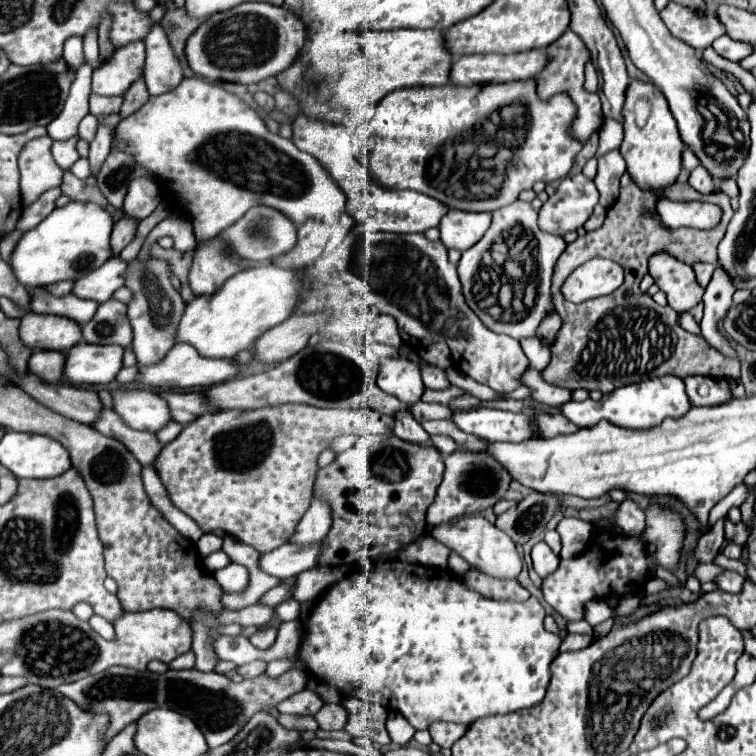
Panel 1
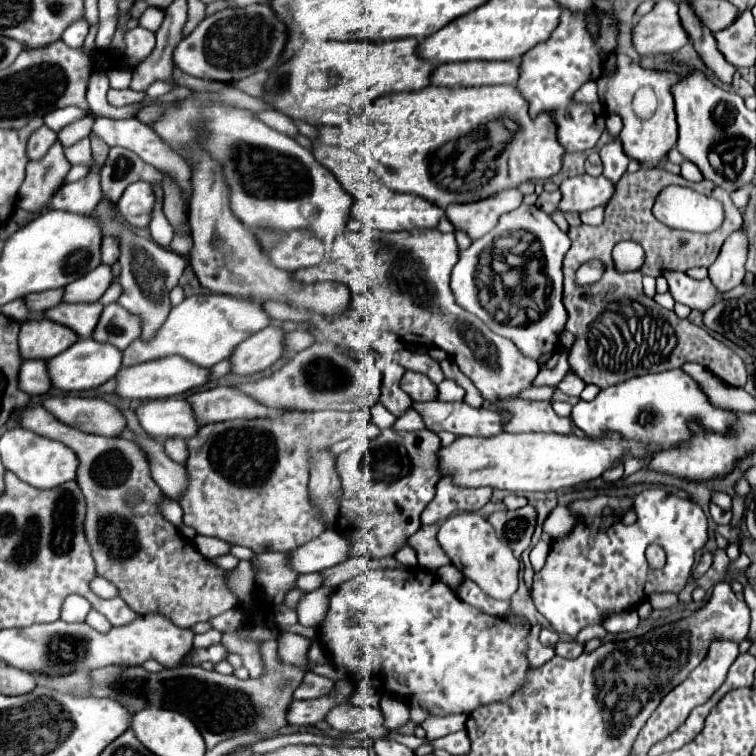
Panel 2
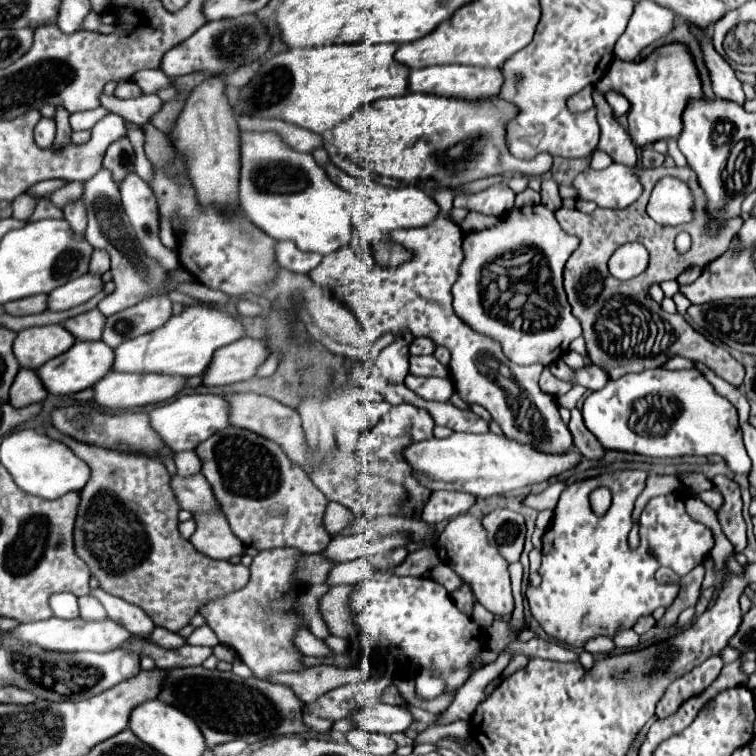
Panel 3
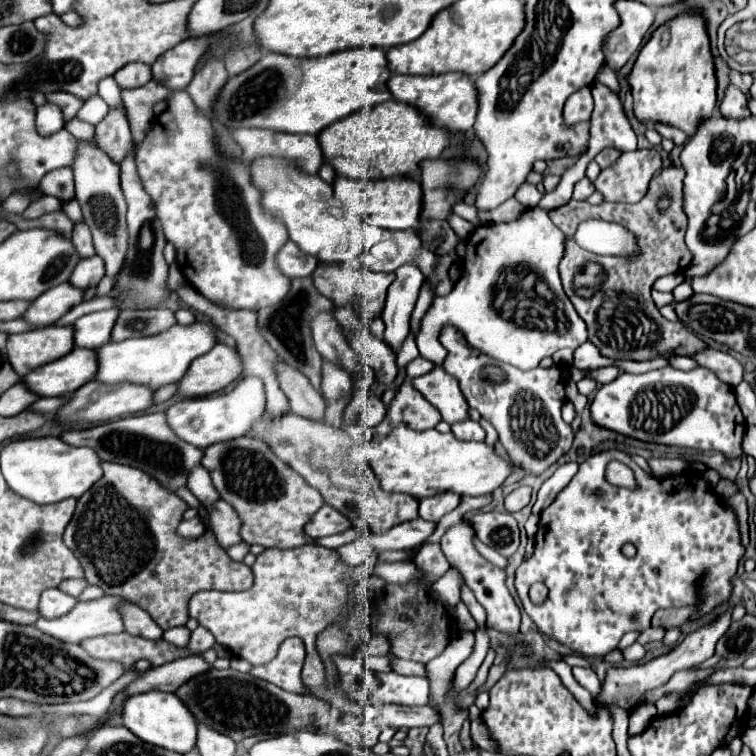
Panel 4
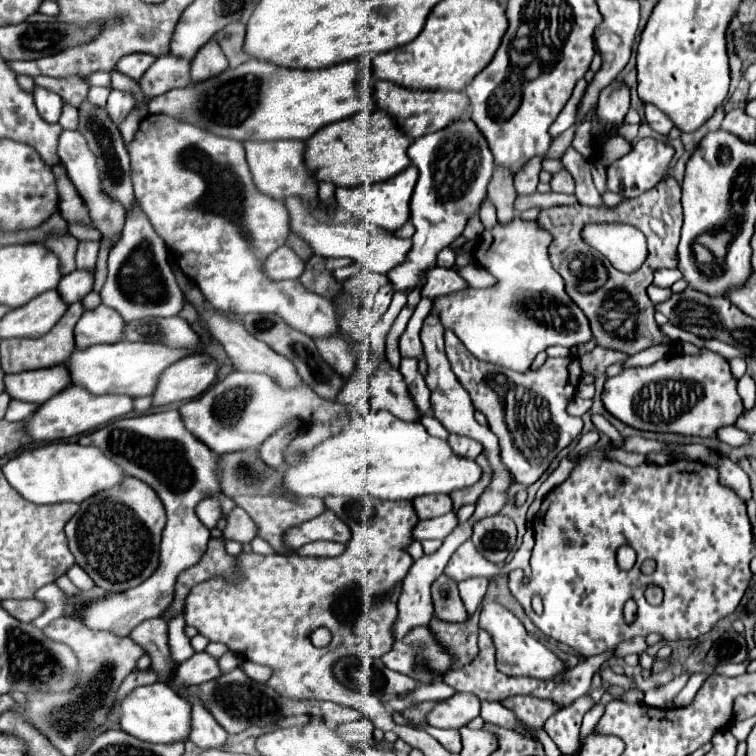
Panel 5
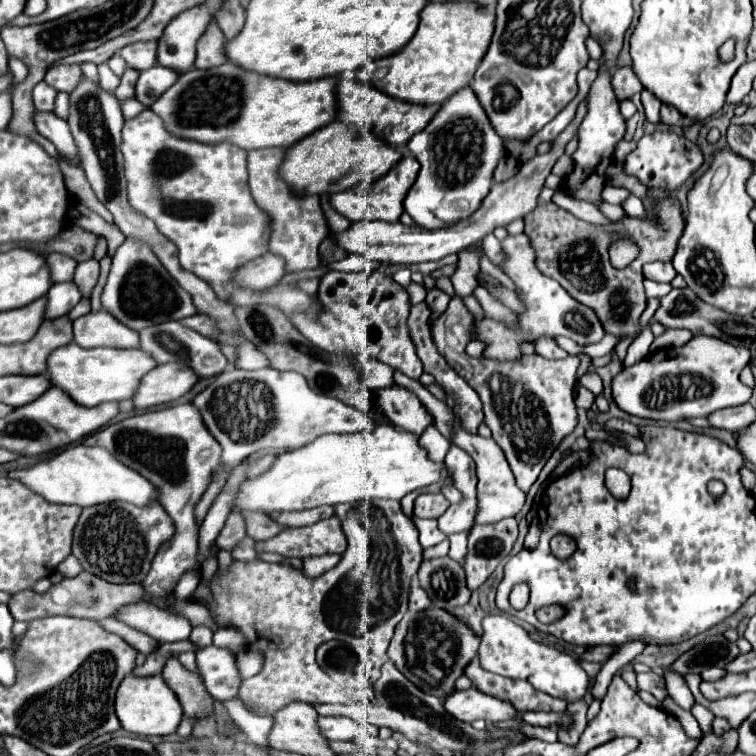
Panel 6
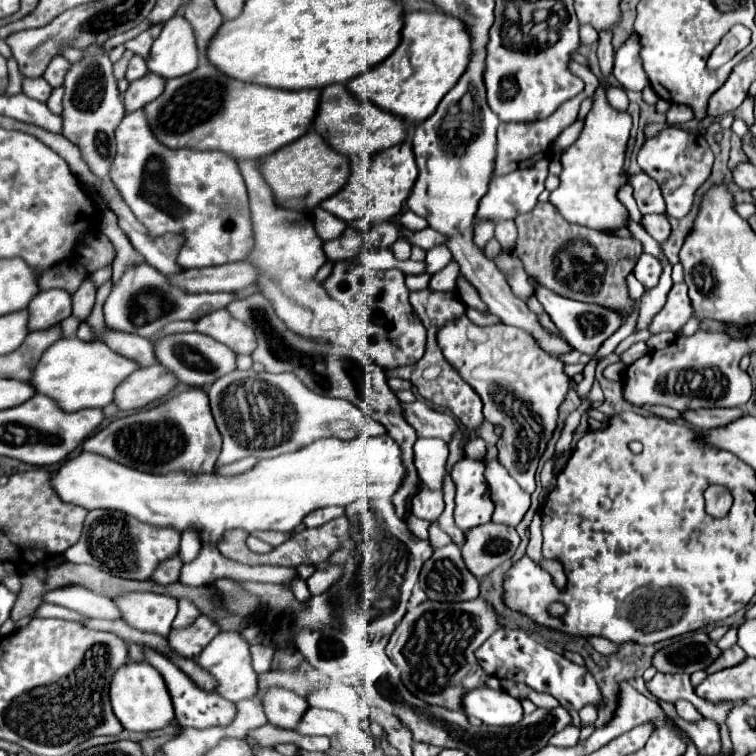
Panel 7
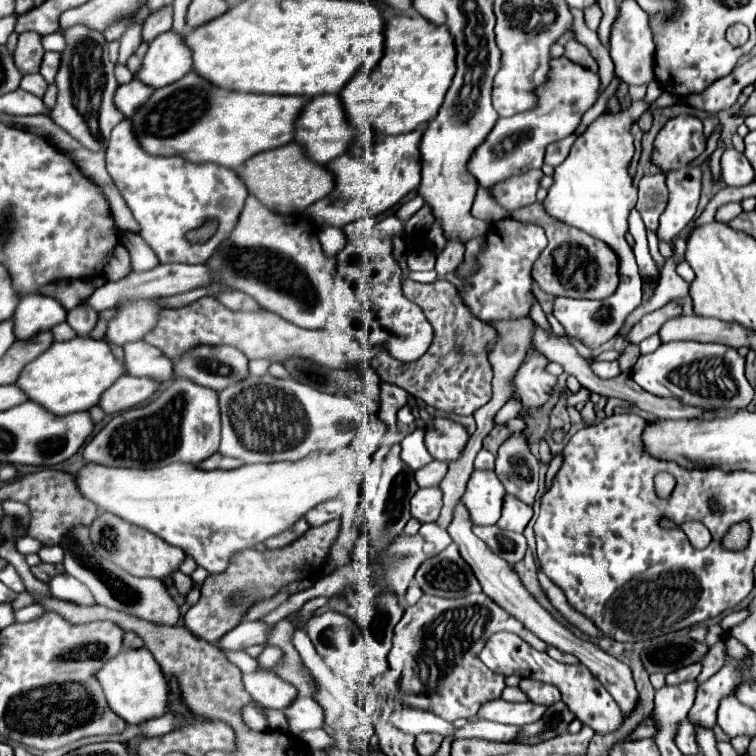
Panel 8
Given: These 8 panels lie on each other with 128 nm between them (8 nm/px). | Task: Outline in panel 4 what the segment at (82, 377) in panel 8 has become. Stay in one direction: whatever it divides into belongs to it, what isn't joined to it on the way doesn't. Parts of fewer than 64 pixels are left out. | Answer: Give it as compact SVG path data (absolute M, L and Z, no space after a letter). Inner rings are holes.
M194 322L192 326L172 326L170 330L148 336L148 338L130 338L122 342L108 342L96 350L98 354L98 370L94 374L94 382L100 384L144 384L150 390L158 390L166 384L178 382L188 370L190 362L202 354L206 354L216 344L214 328L210 324Z

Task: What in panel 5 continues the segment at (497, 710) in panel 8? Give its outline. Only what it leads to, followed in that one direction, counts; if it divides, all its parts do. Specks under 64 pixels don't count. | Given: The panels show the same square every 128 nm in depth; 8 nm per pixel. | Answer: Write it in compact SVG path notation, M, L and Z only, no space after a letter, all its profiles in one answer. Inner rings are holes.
M456 692L452 698L436 702L428 712L428 724L436 728L462 728L476 716L480 716L480 698Z

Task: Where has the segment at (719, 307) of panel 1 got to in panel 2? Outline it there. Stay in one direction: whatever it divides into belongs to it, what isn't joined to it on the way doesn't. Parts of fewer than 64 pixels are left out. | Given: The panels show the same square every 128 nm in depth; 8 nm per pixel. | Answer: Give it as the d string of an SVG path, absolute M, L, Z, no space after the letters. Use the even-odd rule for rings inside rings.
M736 230L724 242L716 262L708 268L708 276L716 284L716 288L726 292L728 288L740 284L746 274L744 270L746 258L748 258L748 236L742 230Z

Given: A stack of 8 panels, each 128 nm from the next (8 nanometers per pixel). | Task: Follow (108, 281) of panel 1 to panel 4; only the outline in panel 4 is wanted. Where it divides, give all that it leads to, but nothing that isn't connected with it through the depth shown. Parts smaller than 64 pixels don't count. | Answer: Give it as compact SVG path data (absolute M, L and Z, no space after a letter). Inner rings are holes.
M64 282L56 288L50 288L42 296L38 296L28 310L24 312L22 320L32 324L34 328L46 328L52 326L56 320L60 320L66 312L70 312L76 304L80 304L84 298L84 292L74 288L72 284Z

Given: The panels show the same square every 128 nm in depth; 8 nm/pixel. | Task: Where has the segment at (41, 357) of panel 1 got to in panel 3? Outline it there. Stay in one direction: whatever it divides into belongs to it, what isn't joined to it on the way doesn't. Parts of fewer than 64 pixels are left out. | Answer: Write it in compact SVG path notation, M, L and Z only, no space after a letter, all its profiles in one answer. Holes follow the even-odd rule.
M18 372L12 388L10 388L10 404L14 408L24 408L36 402L42 402L48 396L46 388L40 384L40 378L34 372Z

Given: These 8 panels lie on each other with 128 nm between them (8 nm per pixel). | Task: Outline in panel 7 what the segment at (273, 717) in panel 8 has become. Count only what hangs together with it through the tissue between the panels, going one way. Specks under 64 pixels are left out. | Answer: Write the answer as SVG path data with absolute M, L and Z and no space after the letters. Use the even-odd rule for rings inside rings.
M224 630L220 632L196 658L196 662L208 670L216 680L218 680L218 694L224 696L226 700L240 702L248 700L256 694L258 690L258 674L254 672L250 664L250 644L238 630Z

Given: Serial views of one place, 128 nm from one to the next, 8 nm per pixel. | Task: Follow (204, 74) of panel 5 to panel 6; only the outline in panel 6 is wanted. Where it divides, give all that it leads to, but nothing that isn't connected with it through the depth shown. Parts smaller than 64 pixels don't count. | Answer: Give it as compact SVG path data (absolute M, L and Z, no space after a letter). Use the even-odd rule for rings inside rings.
M212 18L206 32L198 40L196 68L212 68L216 64L224 64L224 34L220 32L218 22Z

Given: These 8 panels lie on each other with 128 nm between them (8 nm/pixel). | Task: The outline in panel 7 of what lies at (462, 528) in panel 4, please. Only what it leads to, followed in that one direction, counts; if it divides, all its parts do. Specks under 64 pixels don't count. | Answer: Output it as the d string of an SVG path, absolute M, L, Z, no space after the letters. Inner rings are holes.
M502 628L494 632L478 650L476 658L480 660L480 666L496 678L508 678L508 680L520 680L534 688L536 692L548 692L552 694L566 710L582 710L584 706L594 706L596 710L604 706L602 690L598 682L594 680L592 672L586 666L576 666L574 662L566 660L562 654L548 650L546 646L532 640L522 630Z

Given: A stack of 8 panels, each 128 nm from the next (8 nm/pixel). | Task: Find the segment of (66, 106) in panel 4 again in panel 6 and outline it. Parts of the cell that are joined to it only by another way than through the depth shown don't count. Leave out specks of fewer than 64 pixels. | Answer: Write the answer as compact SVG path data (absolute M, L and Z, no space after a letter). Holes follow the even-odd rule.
M56 64L54 68L48 68L46 76L44 76L44 82L50 84L52 88L56 88L58 92L70 92L72 88L76 88L78 80L82 76L82 70L80 66L76 64Z

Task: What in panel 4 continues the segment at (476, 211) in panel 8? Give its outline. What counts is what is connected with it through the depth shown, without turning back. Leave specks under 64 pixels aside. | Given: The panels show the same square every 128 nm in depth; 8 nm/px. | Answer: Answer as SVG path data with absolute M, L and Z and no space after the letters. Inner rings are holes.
M452 326L440 332L440 344L448 350L444 370L458 378L468 404L496 428L500 444L506 448L510 460L518 468L538 476L570 450L574 430L560 416L560 408L566 400L566 378L562 366L552 364L550 368L522 372L508 364L500 364L498 360L490 360L490 356L472 350L470 344Z

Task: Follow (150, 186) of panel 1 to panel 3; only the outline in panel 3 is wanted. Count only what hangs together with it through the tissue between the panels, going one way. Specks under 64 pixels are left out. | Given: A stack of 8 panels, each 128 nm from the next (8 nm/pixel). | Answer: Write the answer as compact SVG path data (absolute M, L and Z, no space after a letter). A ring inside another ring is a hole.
M130 172L120 182L120 192L122 206L146 256L156 260L166 270L176 270L180 266L176 252L170 252L160 242L160 212L150 186L136 172Z

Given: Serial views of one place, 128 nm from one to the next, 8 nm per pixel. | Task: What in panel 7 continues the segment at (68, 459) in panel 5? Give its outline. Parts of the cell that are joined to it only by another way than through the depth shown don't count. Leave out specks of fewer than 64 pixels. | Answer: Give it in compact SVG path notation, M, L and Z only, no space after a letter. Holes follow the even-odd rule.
M356 436L346 442L346 452L352 456L354 462L342 462L342 440L338 438L324 438L316 440L310 446L302 448L300 452L284 454L278 458L260 460L254 468L250 468L244 474L236 476L220 476L220 474L188 474L184 470L174 470L168 474L150 474L140 472L134 468L128 468L124 464L118 464L110 458L96 456L90 452L82 452L76 458L66 460L58 472L52 476L52 486L58 492L58 496L64 502L82 506L86 510L102 508L102 510L118 510L124 512L144 524L150 524L154 528L172 528L180 534L186 530L196 530L202 544L218 546L218 542L224 538L230 530L244 530L248 534L254 534L258 530L274 530L274 532L292 532L306 514L318 508L326 506L346 506L354 500L374 500L374 498L390 498L392 492L396 492L396 486L400 486L400 480L404 478L404 466L400 462L400 448L398 444L388 436Z

